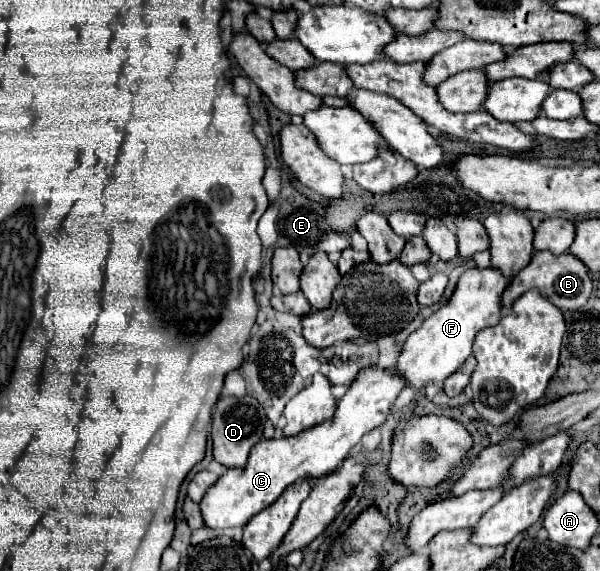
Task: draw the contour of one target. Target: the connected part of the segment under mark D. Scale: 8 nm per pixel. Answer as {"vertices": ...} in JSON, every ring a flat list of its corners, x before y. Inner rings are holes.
{"vertices":[[220,396,214,412,212,412,212,454,214,460,224,464,226,468,238,468,244,466,248,460,250,448,262,440,262,424,266,420,264,408,258,404,258,400,250,396,234,398,234,396]]}

